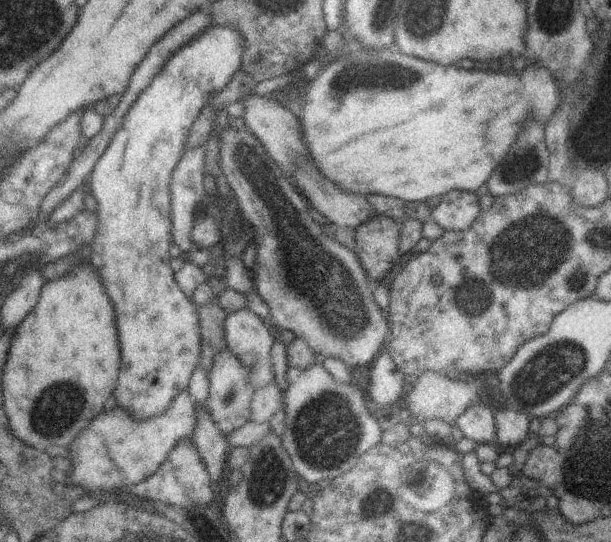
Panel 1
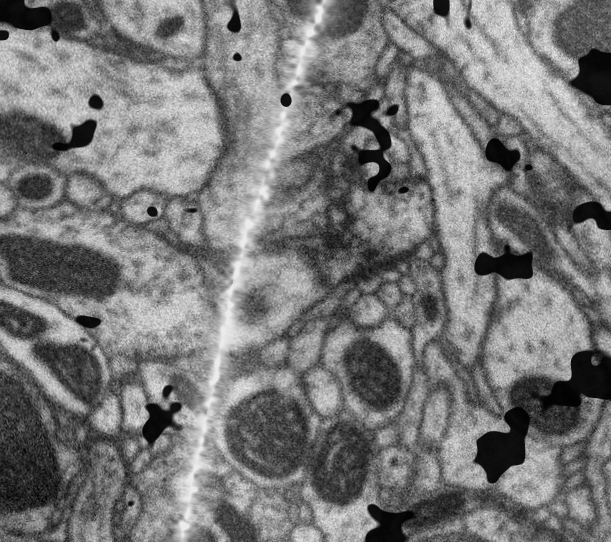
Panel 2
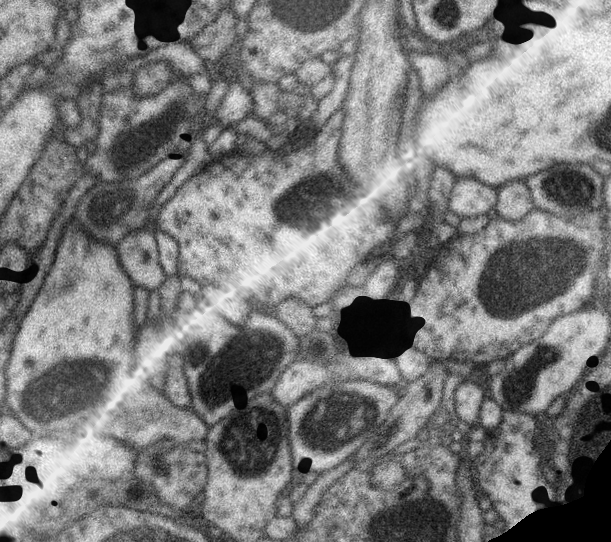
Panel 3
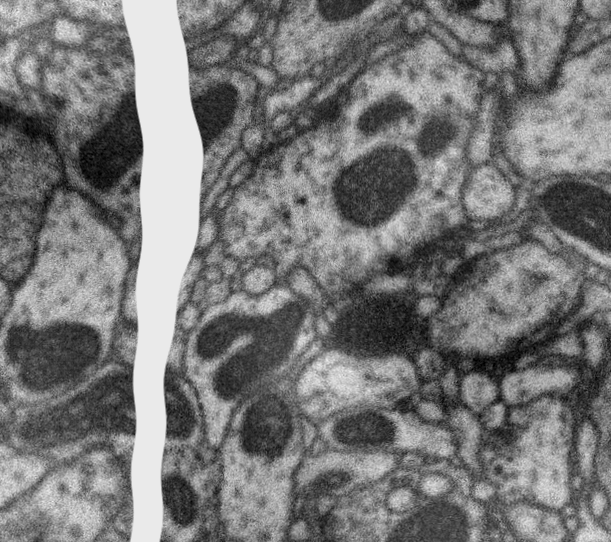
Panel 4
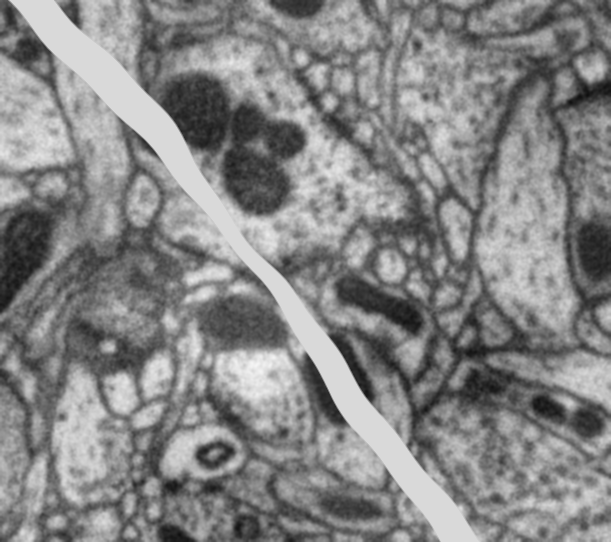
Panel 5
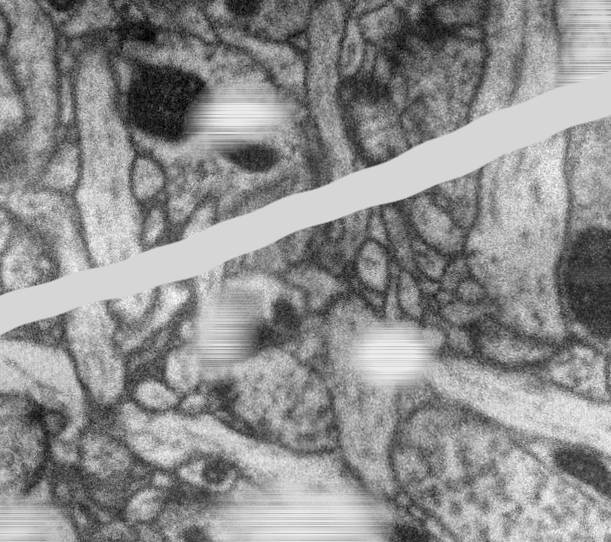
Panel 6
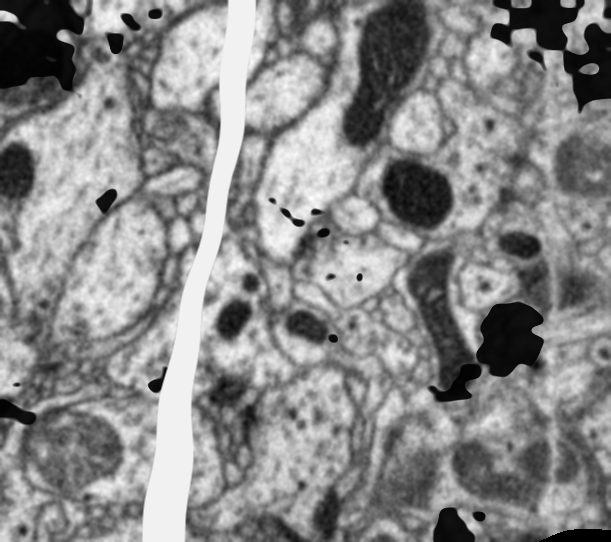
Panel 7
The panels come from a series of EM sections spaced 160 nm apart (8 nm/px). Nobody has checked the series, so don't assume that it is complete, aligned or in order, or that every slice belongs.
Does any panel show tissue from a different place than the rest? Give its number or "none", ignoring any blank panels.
7

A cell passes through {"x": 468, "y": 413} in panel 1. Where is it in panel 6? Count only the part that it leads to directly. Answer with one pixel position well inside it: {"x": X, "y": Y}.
{"x": 182, "y": 367}

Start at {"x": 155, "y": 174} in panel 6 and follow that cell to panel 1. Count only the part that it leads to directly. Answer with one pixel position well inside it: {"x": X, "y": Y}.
{"x": 459, "y": 209}

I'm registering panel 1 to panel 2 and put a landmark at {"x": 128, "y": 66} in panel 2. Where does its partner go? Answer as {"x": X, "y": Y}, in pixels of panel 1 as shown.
{"x": 481, "y": 71}

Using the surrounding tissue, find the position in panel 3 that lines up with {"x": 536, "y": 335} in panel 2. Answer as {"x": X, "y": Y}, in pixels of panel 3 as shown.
{"x": 73, "y": 335}

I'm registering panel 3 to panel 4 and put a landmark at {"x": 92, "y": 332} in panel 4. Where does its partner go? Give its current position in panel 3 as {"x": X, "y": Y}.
{"x": 108, "y": 352}

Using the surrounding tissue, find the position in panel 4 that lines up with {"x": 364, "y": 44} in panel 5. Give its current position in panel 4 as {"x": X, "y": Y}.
{"x": 289, "y": 58}

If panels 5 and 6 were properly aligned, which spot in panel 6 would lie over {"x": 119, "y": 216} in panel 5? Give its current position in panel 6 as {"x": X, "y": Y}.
{"x": 122, "y": 200}

